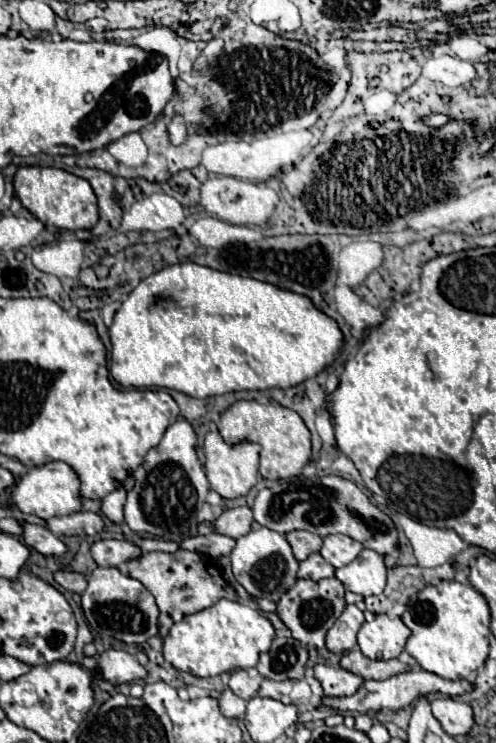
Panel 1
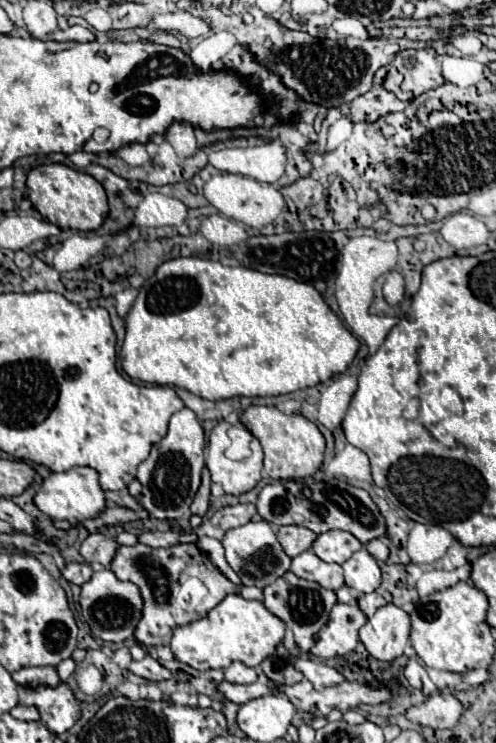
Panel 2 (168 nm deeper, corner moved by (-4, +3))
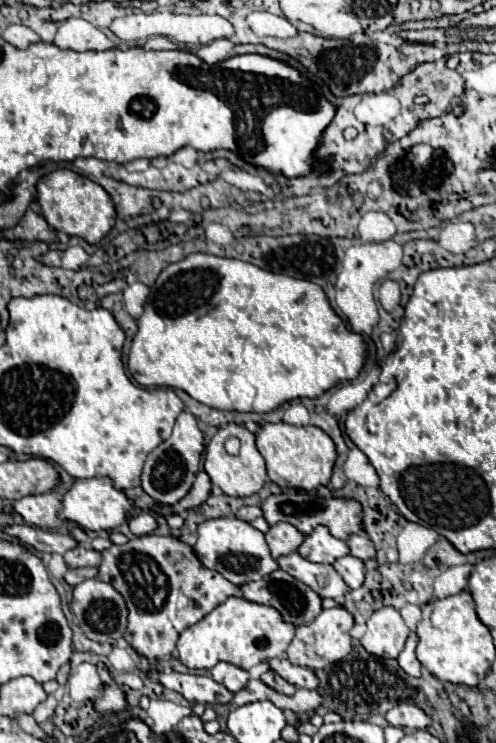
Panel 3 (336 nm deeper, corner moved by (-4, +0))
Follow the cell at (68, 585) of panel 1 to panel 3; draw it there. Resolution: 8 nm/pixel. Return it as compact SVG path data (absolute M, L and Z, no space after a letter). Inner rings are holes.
M73 568L73 570L67 570L65 582L71 586L77 586L79 582L87 578L95 578L95 576L97 576L97 568Z

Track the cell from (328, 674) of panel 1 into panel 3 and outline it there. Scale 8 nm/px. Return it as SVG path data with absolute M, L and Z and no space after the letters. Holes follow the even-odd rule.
M287 658L267 660L267 666L269 666L269 670L273 670L275 674L279 674L283 680L287 680L289 684L293 684L297 688L307 688L307 690L317 688L317 676L313 674L313 670L293 666Z

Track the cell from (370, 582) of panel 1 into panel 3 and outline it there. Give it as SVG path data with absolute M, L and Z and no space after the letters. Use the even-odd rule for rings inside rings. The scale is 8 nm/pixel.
M343 556L339 560L335 560L333 568L337 570L337 574L345 580L345 584L349 588L359 588L365 580L365 566L359 558L353 556Z

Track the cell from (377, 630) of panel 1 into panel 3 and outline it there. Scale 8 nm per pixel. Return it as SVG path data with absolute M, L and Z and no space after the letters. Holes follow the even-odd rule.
M385 606L367 620L367 630L361 636L361 644L367 652L379 658L397 658L407 636L409 628L403 624L401 614L395 608Z

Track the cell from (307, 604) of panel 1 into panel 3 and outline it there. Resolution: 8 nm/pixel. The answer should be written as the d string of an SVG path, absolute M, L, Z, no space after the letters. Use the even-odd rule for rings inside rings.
M275 570L271 576L263 576L263 580L243 584L239 588L245 600L273 606L295 626L313 622L321 612L321 598L301 580L295 580L283 570Z

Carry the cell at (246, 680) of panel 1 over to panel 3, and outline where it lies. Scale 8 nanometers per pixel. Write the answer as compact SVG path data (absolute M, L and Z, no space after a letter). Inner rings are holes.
M219 662L211 668L211 678L225 686L229 692L237 692L241 688L247 686L247 680L249 680L249 672L247 670L241 670L229 662Z

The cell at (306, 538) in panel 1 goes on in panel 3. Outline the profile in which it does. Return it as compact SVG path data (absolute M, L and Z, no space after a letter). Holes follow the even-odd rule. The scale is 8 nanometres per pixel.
M275 524L265 534L265 540L267 540L267 546L271 550L271 556L275 556L275 558L295 552L299 548L299 544L303 542L303 538L305 538L305 534L301 534L291 524Z

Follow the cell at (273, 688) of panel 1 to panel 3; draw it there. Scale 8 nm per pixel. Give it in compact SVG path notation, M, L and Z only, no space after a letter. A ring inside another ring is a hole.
M175 670L149 672L151 678L159 680L165 688L179 692L189 702L209 702L209 704L229 704L233 694L217 684L211 676L195 676L195 674L179 674Z

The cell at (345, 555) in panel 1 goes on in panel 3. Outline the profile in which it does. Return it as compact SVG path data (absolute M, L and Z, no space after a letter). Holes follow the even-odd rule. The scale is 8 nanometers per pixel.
M325 526L315 528L315 532L307 534L303 544L297 548L297 552L307 558L309 562L319 562L319 564L333 564L337 558L349 554L349 546L333 538Z

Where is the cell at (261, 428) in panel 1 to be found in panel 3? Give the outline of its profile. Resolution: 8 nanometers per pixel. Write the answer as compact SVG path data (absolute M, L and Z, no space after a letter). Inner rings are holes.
M285 422L265 424L257 432L257 450L261 452L267 476L281 488L295 490L315 490L317 486L327 486L333 474L333 464L337 460L337 450L333 440L315 426L291 426Z

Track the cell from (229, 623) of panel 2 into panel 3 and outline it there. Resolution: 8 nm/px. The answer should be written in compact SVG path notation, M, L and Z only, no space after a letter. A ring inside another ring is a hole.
M229 598L227 602L211 610L205 618L201 618L197 624L185 628L179 636L177 650L179 650L179 660L187 668L209 670L223 660L243 670L249 670L259 662L281 656L287 650L293 634L295 634L295 626L291 622L285 622L275 608L249 602L245 598Z

